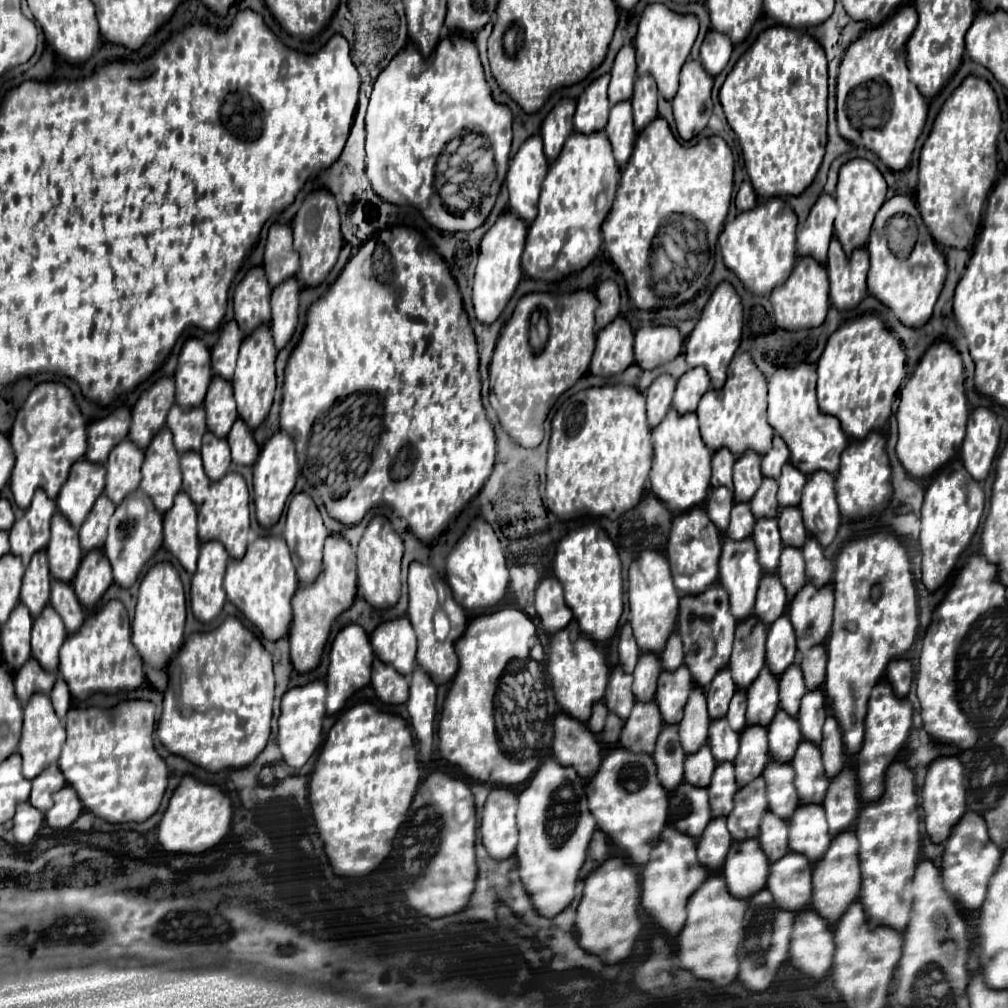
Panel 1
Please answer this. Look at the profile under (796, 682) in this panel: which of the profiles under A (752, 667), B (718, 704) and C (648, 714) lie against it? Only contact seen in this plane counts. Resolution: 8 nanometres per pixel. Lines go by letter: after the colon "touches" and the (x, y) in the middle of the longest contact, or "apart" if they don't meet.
A: apart
B: apart
C: apart

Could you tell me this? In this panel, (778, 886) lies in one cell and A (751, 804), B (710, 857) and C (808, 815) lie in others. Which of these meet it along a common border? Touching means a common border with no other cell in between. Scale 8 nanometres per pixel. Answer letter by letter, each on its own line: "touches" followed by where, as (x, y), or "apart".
A: apart
B: apart
C: touches (803, 855)

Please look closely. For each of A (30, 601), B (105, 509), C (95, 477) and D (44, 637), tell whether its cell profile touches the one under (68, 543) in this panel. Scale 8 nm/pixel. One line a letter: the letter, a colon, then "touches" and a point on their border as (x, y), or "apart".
A: touches (48, 564)
B: touches (79, 542)
C: touches (68, 520)
D: apart

